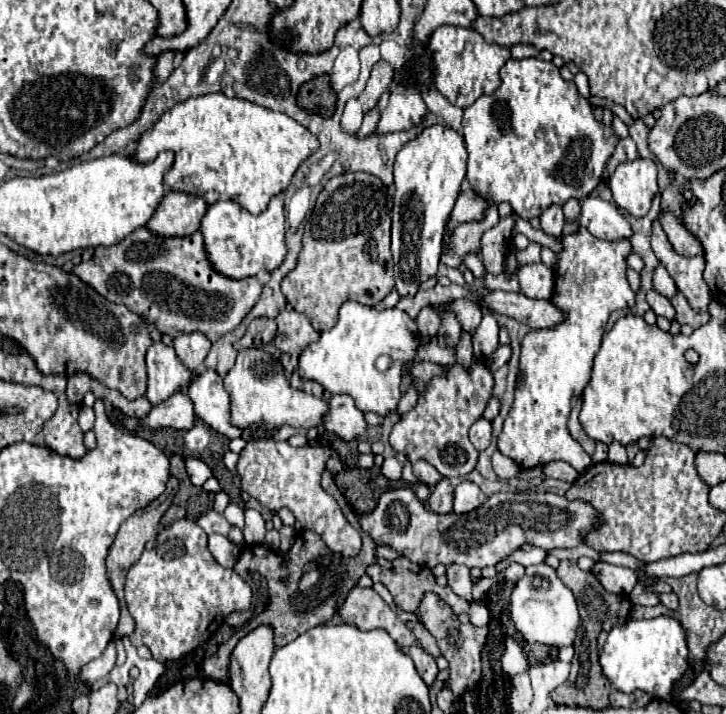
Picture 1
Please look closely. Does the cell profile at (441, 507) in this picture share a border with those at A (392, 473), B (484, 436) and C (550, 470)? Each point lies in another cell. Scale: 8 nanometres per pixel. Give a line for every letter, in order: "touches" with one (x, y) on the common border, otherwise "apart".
A: apart
B: apart
C: apart

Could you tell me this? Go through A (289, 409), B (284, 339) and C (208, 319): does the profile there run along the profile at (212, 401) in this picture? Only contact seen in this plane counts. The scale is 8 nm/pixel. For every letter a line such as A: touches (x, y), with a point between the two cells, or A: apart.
A: touches (230, 405)
B: apart
C: apart

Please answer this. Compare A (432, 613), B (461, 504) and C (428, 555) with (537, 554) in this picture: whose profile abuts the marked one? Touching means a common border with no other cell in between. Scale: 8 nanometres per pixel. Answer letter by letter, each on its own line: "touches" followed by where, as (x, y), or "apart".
A: apart
B: apart
C: touches (507, 555)

